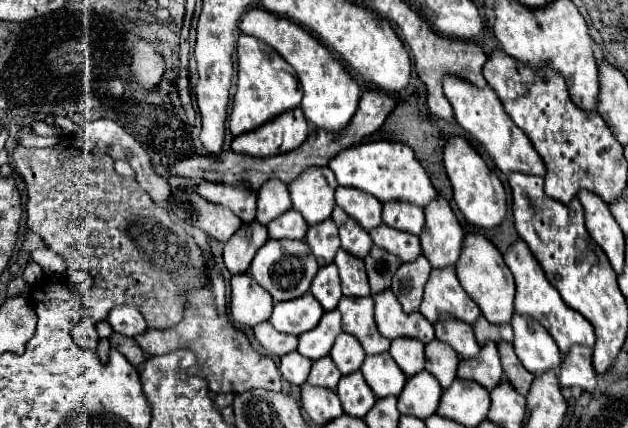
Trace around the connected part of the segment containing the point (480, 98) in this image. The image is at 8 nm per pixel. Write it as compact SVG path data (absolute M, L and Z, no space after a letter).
M450 75L450 77L444 77L444 95L448 97L448 101L454 109L454 117L462 125L462 129L466 133L470 133L484 147L484 151L490 155L490 159L496 163L496 167L504 175L512 175L512 173L524 173L524 175L536 175L536 177L546 175L546 167L544 167L540 155L536 153L536 149L532 147L532 143L524 135L524 131L512 123L512 119L508 117L508 113L504 111L504 107L500 103L500 99L488 85L484 89L478 89L478 87Z

